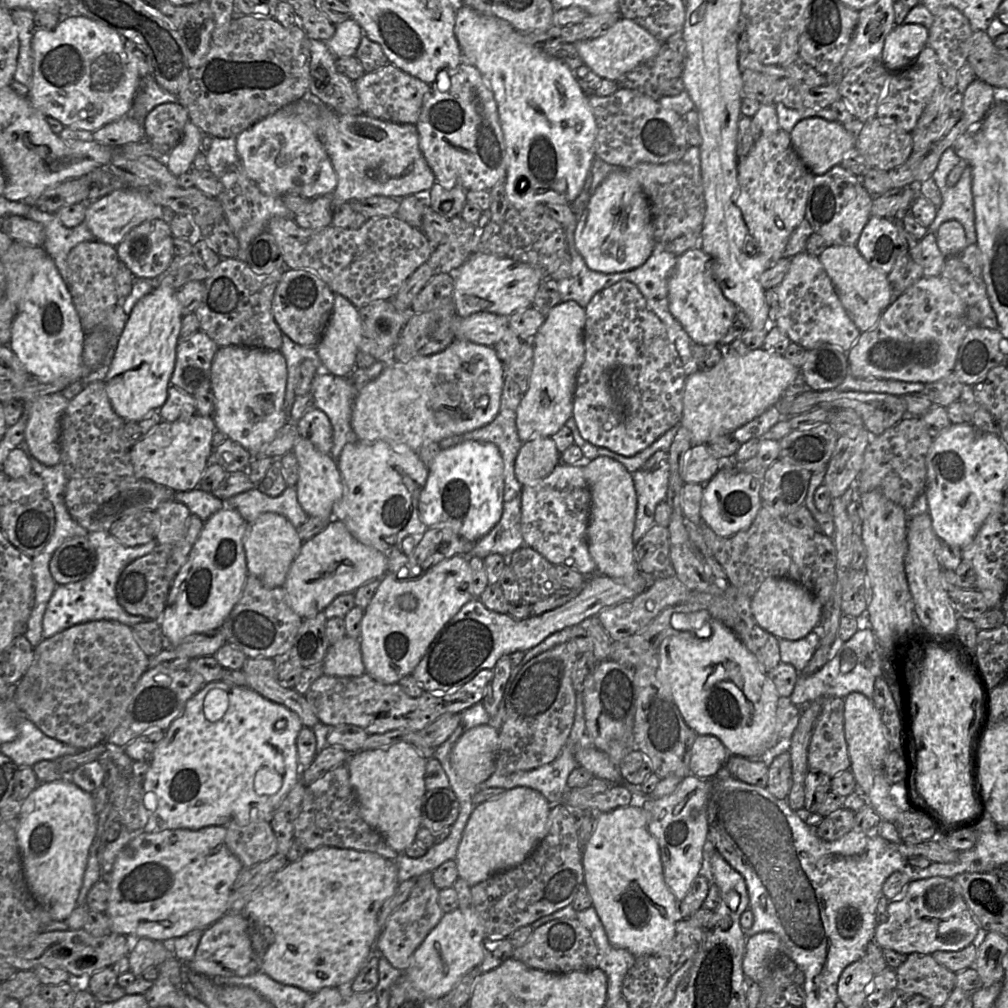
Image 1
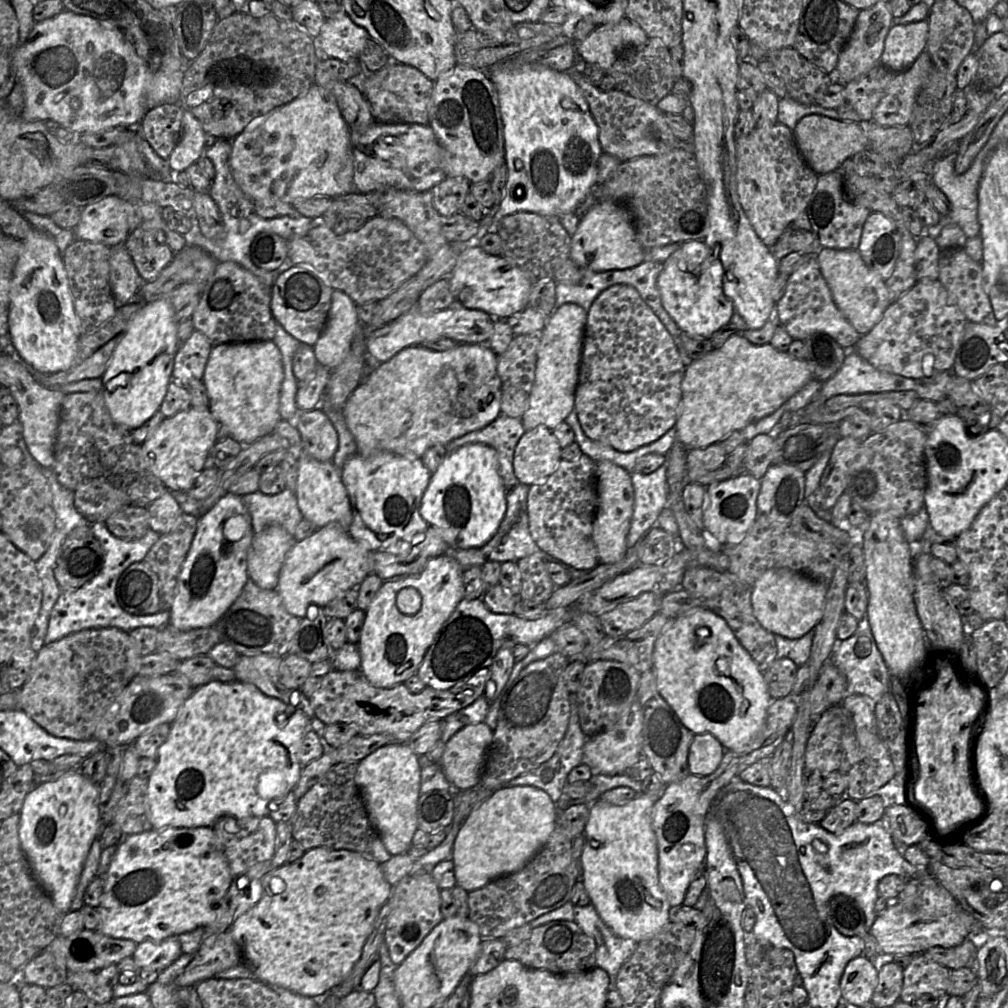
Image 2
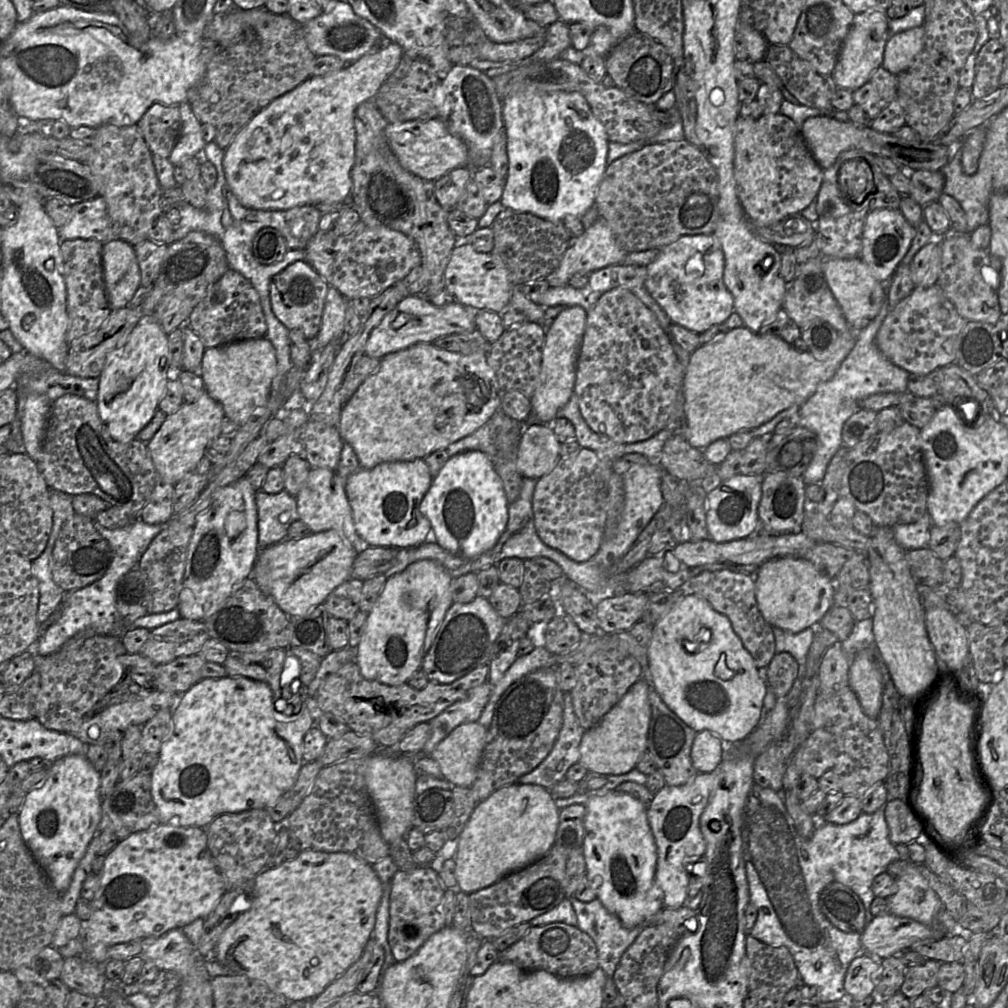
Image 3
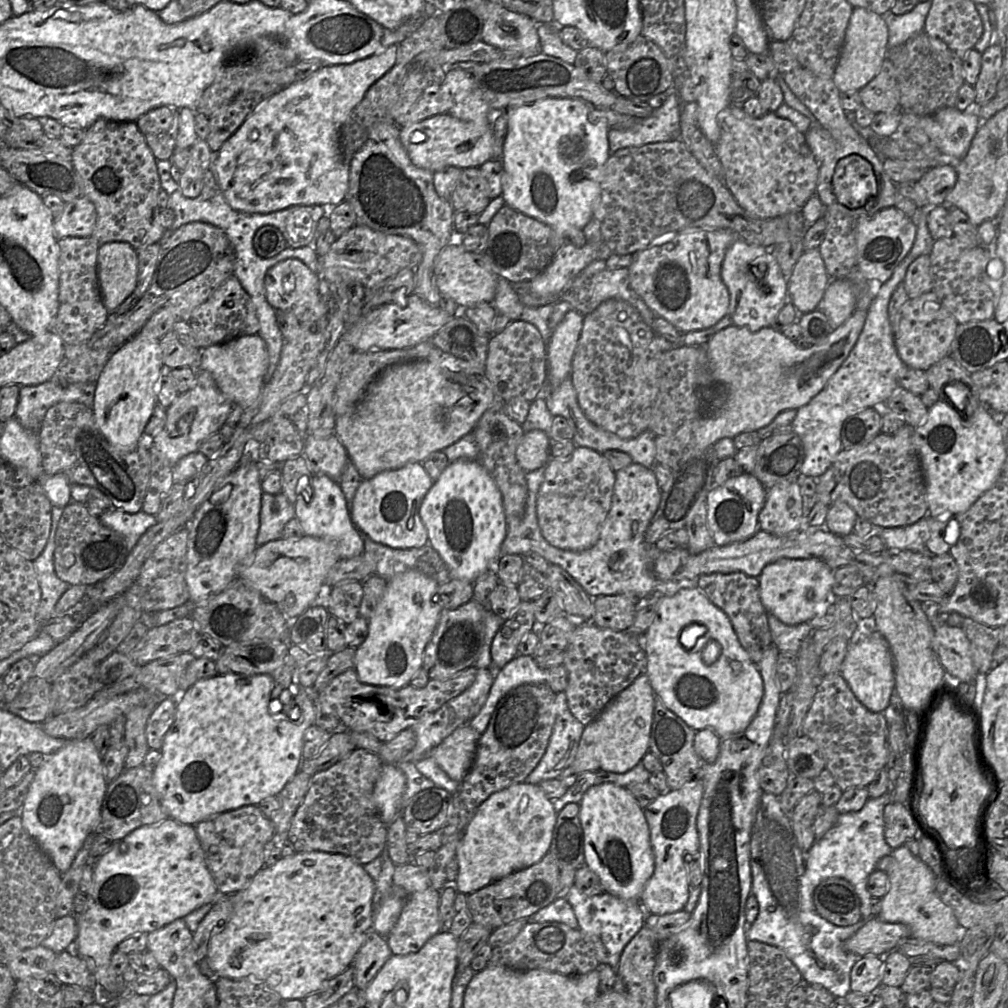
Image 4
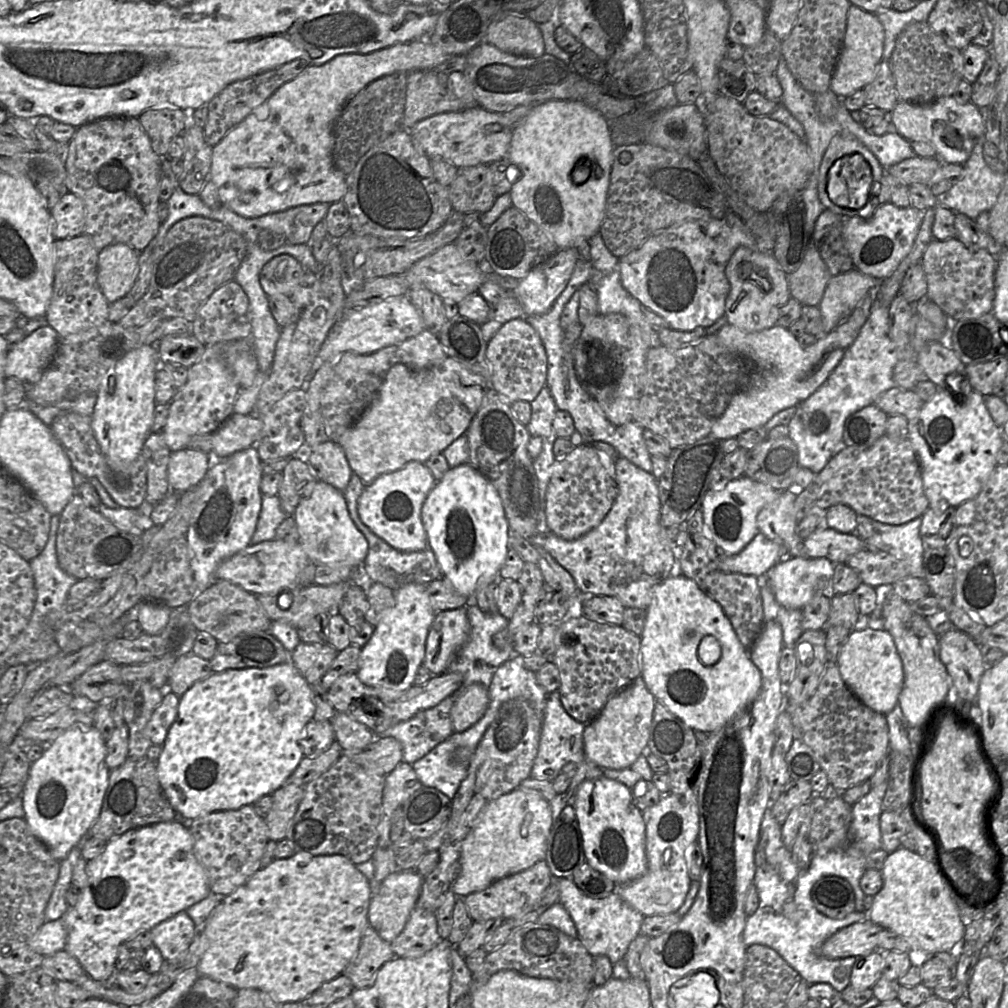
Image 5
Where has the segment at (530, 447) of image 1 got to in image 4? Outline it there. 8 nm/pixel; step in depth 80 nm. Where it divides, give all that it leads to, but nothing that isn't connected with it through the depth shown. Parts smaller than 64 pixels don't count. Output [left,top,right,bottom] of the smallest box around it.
[516,429,552,473]

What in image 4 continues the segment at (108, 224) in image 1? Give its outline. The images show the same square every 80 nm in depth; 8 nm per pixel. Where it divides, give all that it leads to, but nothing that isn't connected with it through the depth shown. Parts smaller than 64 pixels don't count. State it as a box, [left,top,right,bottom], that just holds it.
[53,197,96,239]

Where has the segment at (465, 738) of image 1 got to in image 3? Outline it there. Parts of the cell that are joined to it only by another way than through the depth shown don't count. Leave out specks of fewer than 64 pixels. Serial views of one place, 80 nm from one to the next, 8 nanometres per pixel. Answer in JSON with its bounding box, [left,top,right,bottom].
[432,722,488,787]

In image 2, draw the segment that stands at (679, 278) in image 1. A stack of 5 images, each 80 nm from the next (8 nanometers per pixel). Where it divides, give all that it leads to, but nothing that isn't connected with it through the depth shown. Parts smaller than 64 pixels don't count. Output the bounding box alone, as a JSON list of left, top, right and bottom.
[657,240,735,339]

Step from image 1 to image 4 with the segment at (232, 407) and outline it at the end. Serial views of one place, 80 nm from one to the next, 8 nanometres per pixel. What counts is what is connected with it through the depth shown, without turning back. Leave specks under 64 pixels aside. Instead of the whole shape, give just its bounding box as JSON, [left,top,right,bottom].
[196,335,269,410]

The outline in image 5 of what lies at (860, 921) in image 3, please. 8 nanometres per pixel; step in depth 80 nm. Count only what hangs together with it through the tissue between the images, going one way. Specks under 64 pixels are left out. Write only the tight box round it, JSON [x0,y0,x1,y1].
[811,876,855,919]

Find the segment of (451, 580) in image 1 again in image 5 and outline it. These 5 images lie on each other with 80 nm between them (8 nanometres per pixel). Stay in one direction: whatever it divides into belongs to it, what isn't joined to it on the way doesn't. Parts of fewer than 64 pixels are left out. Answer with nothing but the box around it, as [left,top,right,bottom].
[356,583,437,692]

